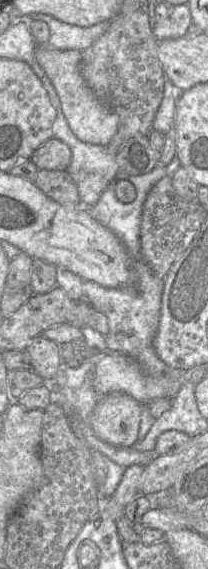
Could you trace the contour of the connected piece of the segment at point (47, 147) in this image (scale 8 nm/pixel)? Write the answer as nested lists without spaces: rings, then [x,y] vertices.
[[[53,136],[38,147],[30,159],[38,170],[66,170],[71,162],[71,149]]]

